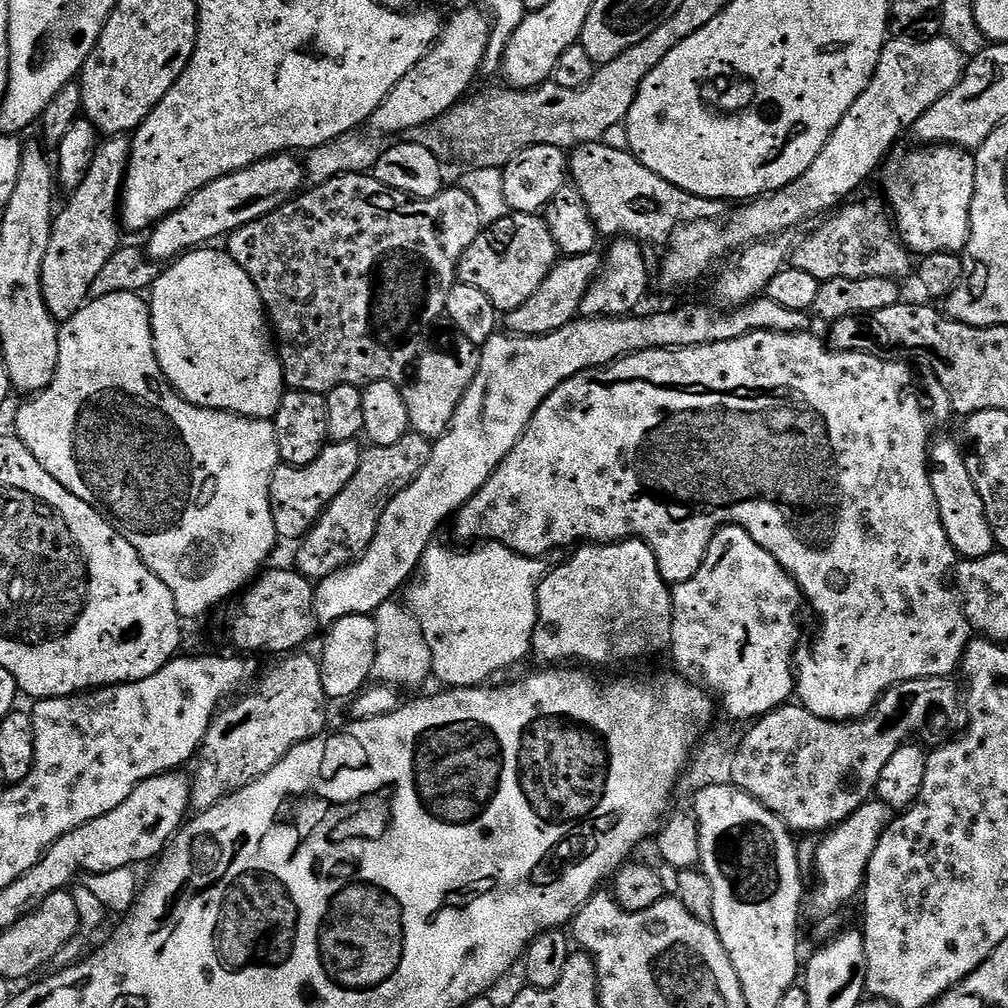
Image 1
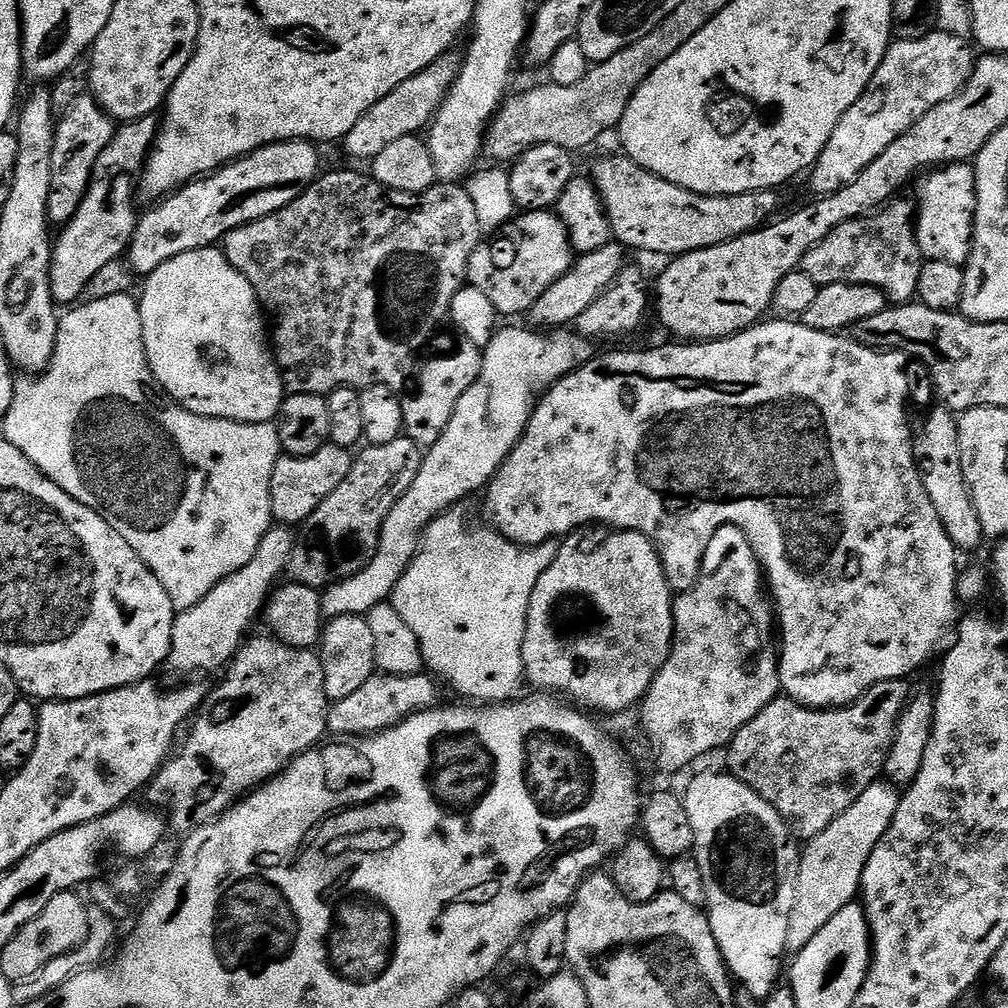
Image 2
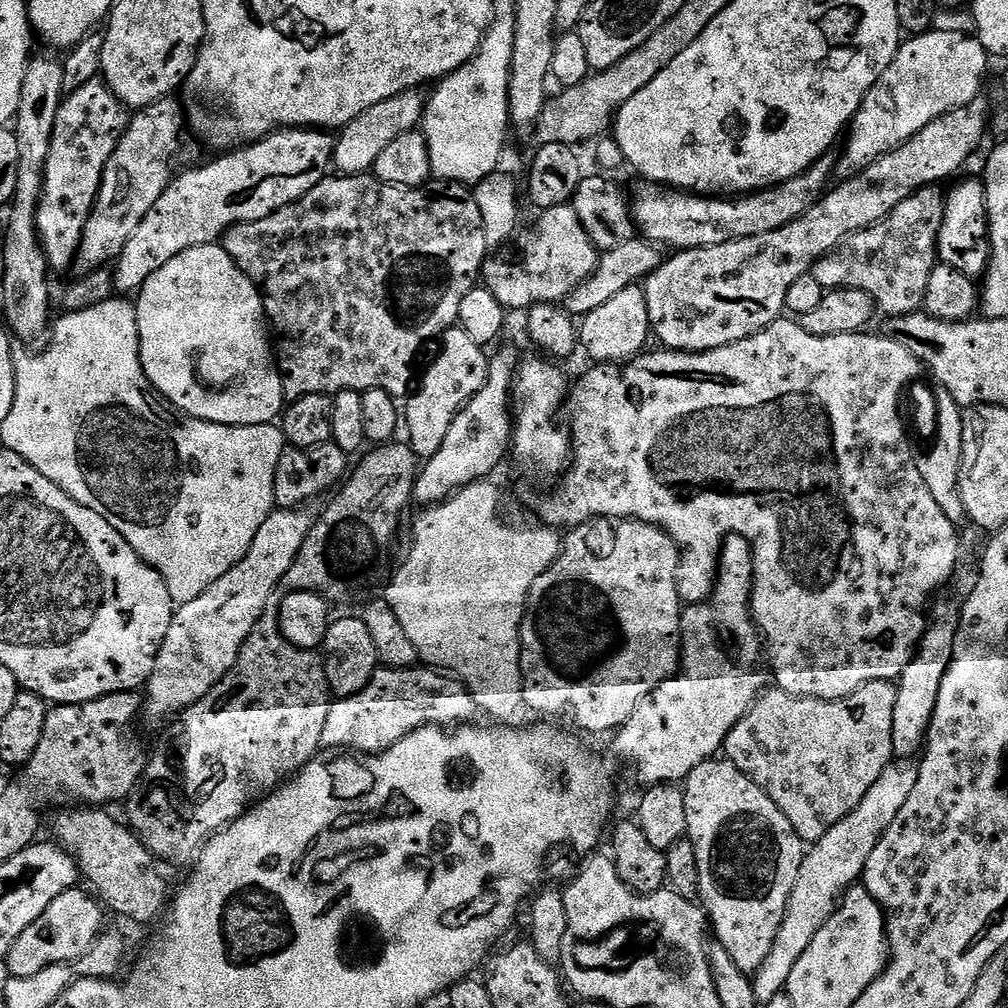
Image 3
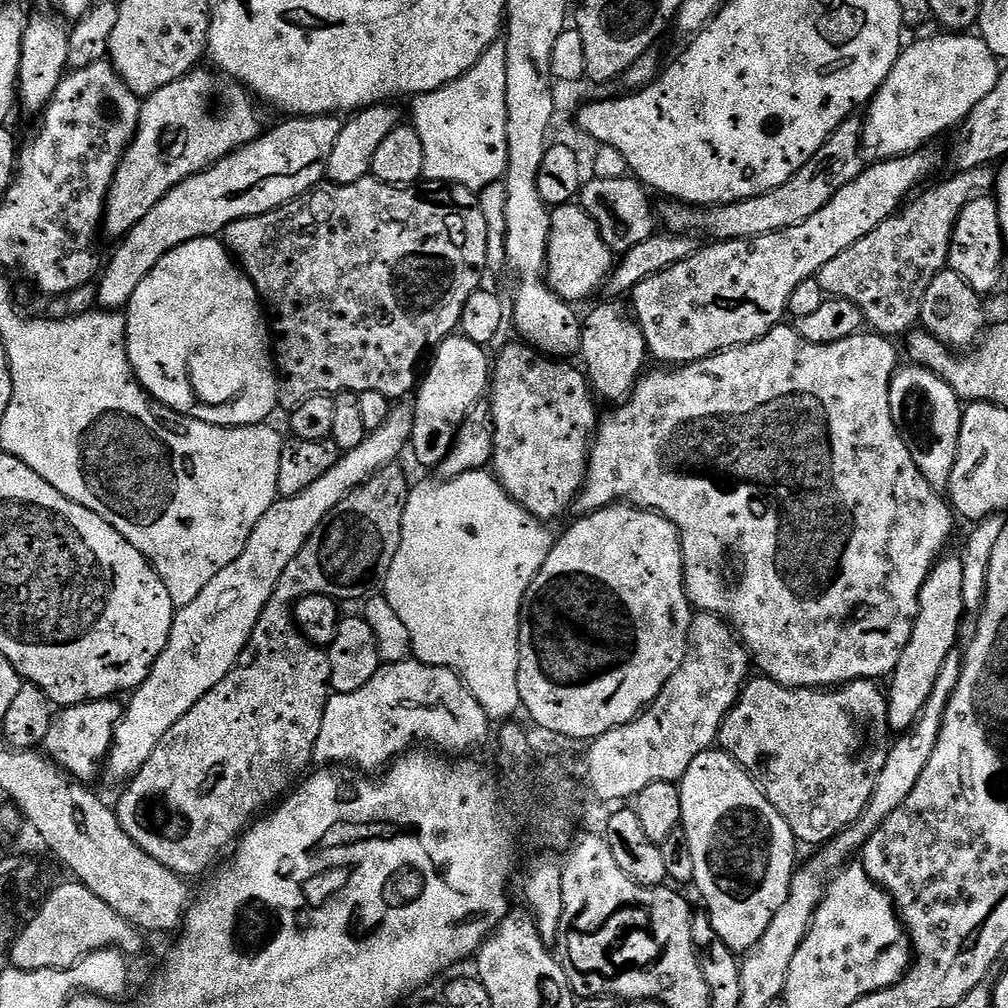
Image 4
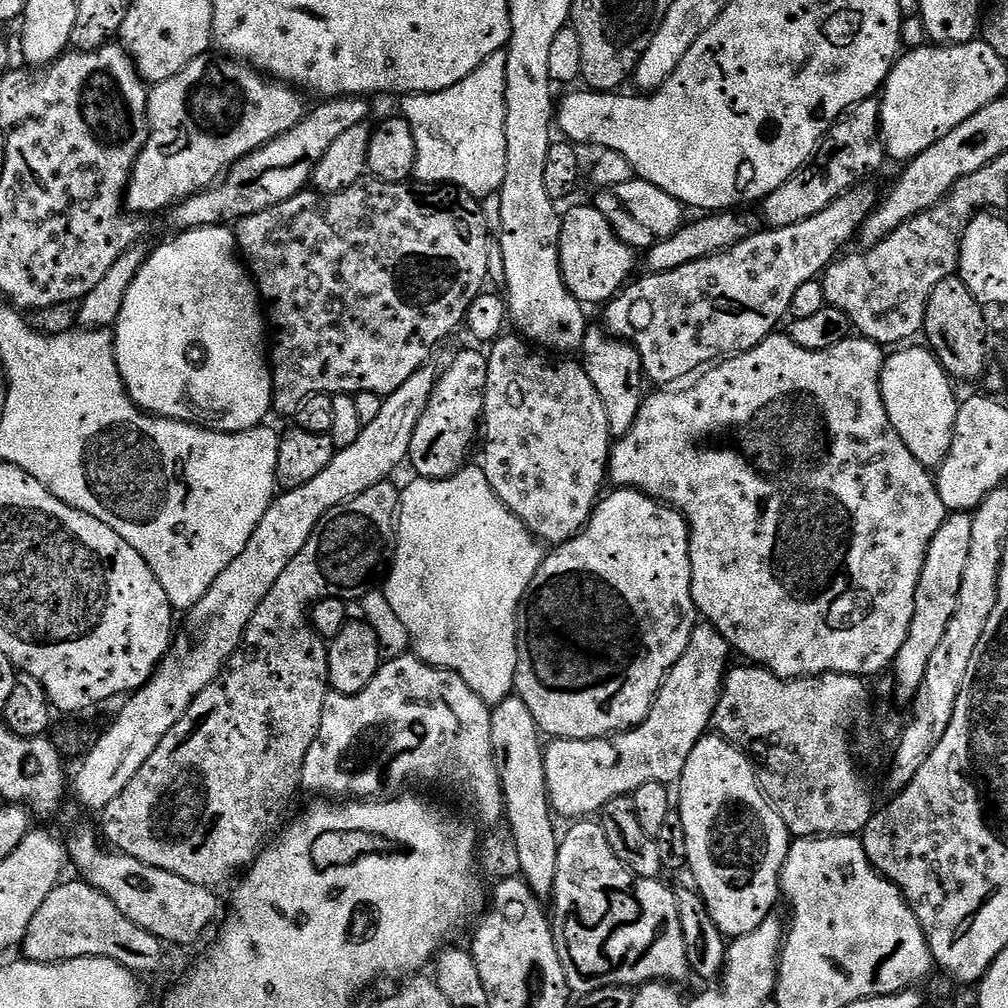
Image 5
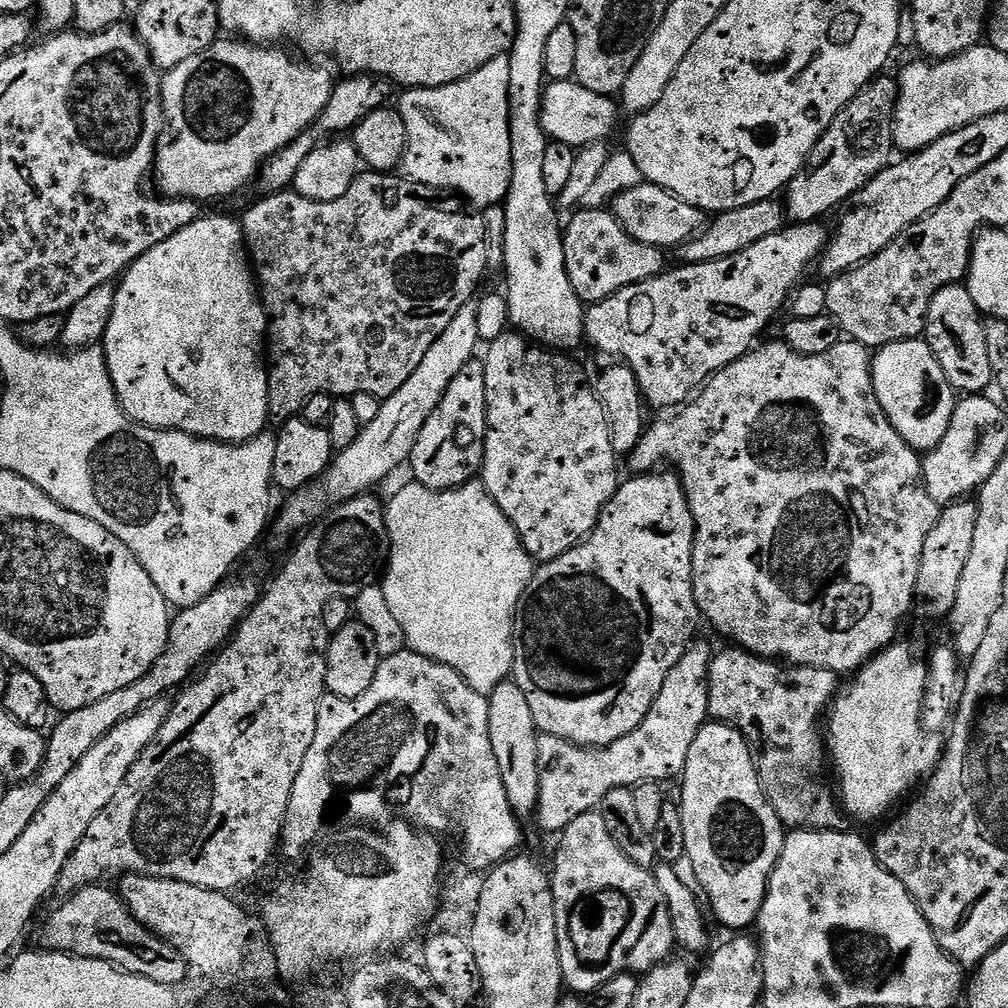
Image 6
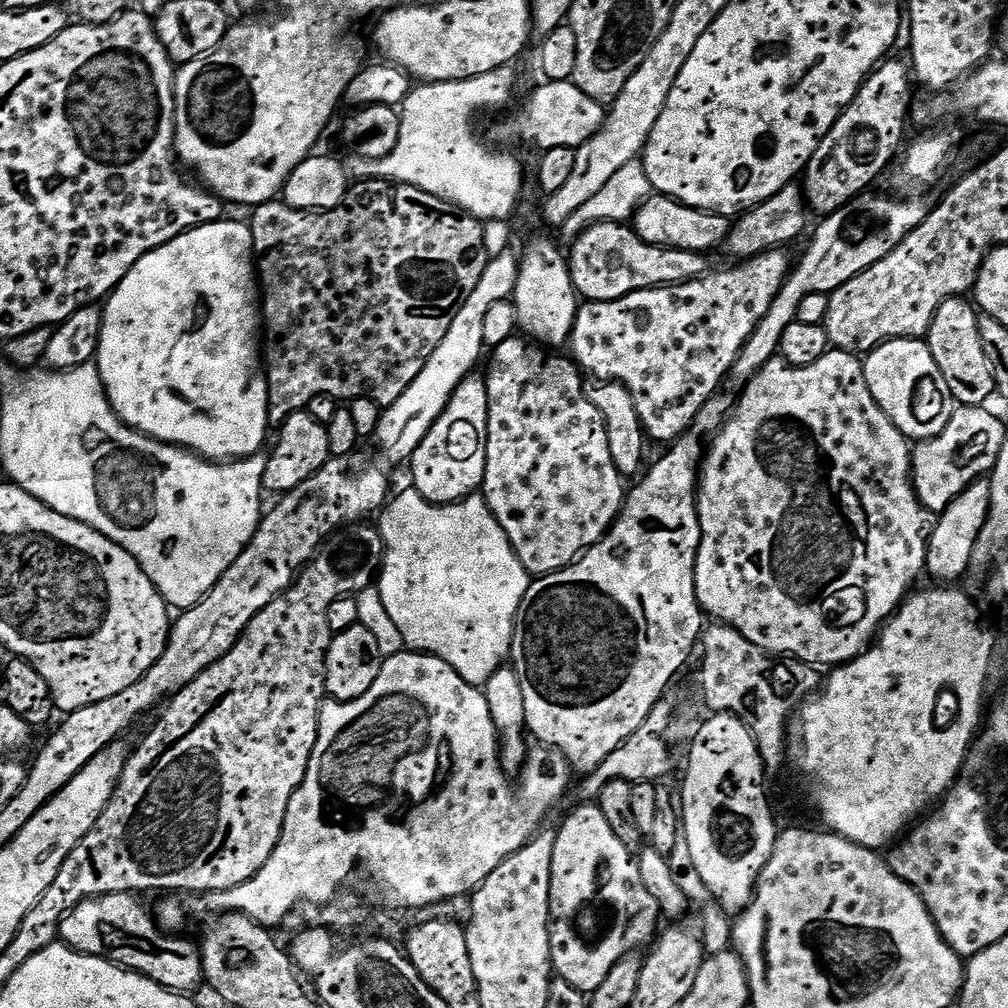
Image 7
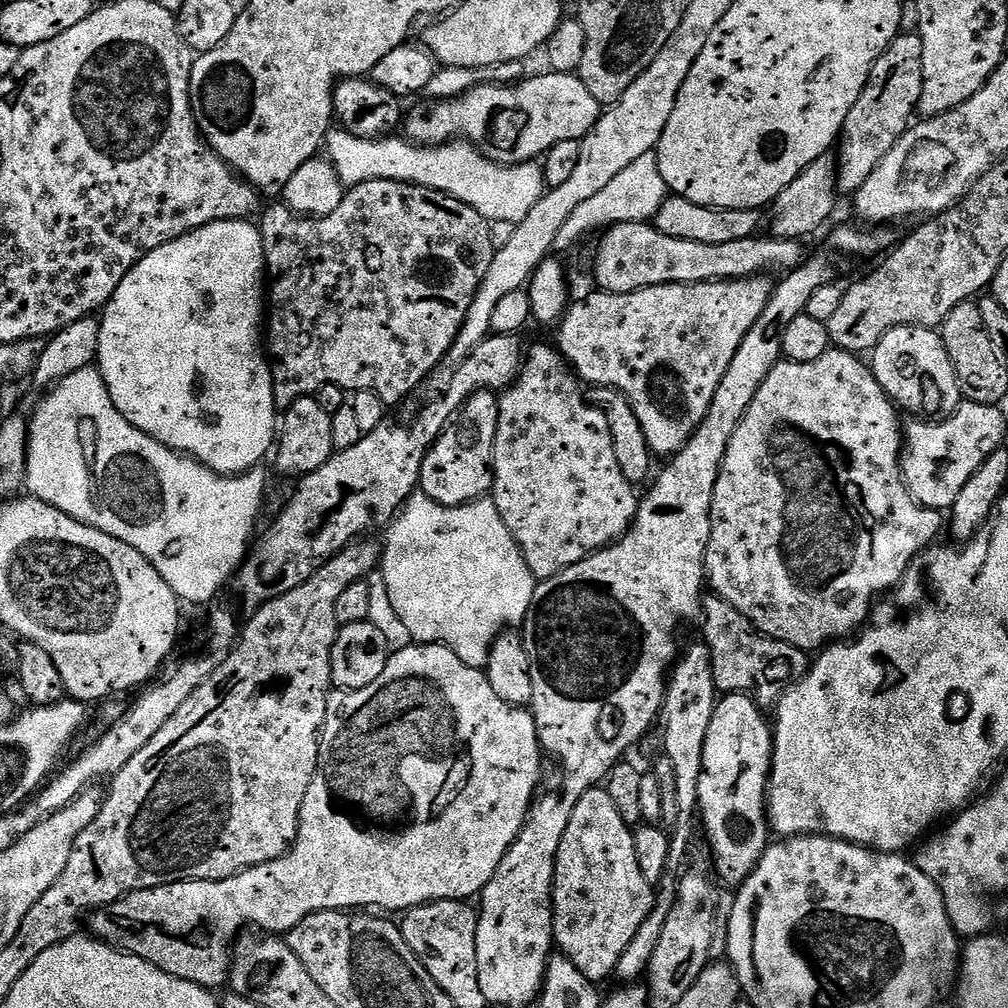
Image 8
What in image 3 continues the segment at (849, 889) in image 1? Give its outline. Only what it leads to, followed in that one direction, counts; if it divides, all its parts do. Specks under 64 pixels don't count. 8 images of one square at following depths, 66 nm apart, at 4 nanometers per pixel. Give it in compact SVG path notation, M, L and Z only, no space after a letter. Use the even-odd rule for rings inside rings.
M896 758L888 763L881 767L878 782L866 790L866 798L862 798L856 809L805 851L798 878L794 878L794 886L790 890L776 941L770 946L751 981L757 1005L770 1002L774 994L787 989L790 970L794 970L798 958L802 958L806 952L806 946L810 946L814 934L818 934L818 930L822 930L824 923L831 918L844 893L863 877L864 867L874 846L882 834L886 834L890 822L894 822L894 817L901 812L904 803L910 799L910 793L918 783L919 763L912 758Z

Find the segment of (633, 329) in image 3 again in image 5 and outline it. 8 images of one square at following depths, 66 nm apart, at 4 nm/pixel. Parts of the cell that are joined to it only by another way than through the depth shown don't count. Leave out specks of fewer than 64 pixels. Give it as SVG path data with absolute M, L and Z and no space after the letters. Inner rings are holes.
M596 324L591 325L583 338L580 360L588 373L594 388L602 399L607 422L614 438L624 436L636 421L637 412L644 401L642 382L644 383L643 364L635 345L619 338L611 338L607 331Z

